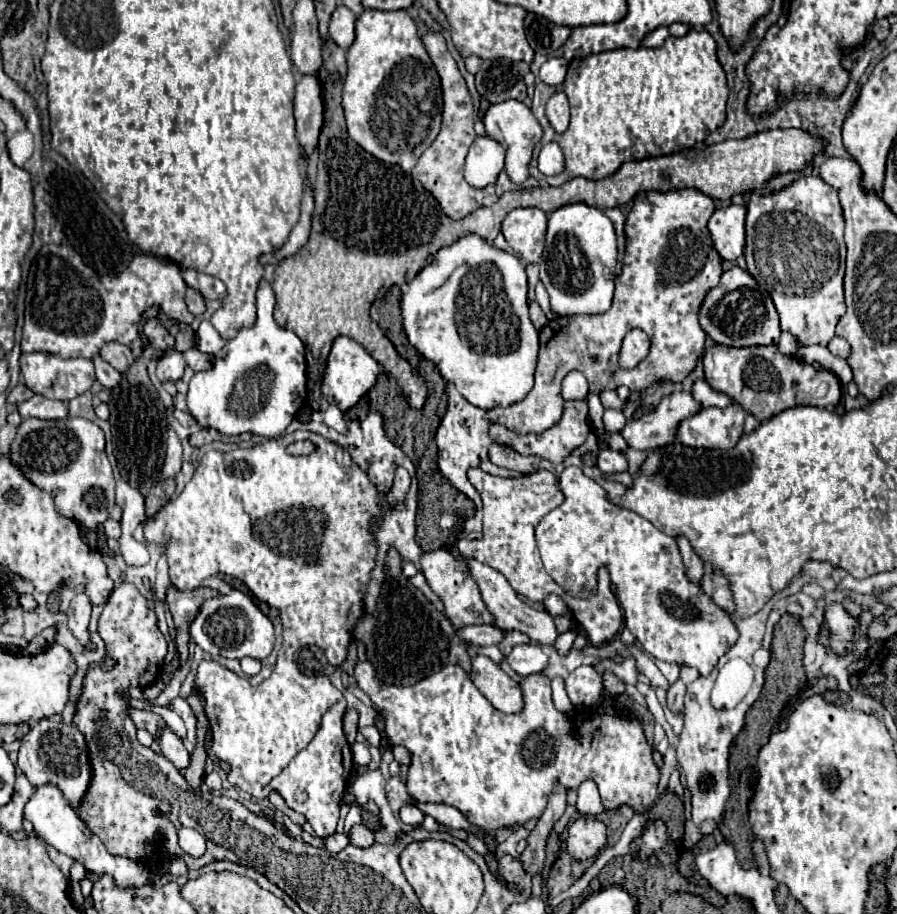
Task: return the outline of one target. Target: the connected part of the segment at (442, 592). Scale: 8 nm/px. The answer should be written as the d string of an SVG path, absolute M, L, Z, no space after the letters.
M436 549L436 551L422 553L420 565L422 565L422 573L426 577L426 583L442 599L442 603L446 607L446 615L456 629L468 627L468 625L494 625L492 615L484 607L484 601L480 597L480 591L478 591L472 575L468 575L468 571L460 559L454 559L446 549Z

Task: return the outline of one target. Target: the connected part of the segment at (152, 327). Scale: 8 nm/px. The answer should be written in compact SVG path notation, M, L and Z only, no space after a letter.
M150 319L150 321L144 323L144 335L148 335L152 345L160 347L160 349L168 349L174 343L172 335L160 325L158 319Z

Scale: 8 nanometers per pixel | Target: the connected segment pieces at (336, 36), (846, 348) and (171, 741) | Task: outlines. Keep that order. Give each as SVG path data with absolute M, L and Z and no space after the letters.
M338 5L328 25L330 39L342 49L348 49L354 43L354 25L356 25L356 15L348 7Z
M834 337L830 343L828 343L828 349L830 349L830 353L832 355L836 355L836 357L848 357L850 355L850 345L848 345L848 341L846 339L842 339L842 337Z
M164 725L164 731L160 733L160 739L156 739L160 743L162 755L174 763L176 769L186 769L190 765L190 753L186 751L186 747L182 745L182 739L168 727Z

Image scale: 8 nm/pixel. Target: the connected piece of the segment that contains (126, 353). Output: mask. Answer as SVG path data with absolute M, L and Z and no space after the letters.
M116 341L106 343L106 345L102 347L100 355L102 355L102 359L104 359L104 361L108 361L108 363L110 363L114 369L118 369L120 373L128 371L128 367L136 361L134 353L132 353L126 345L116 343Z

